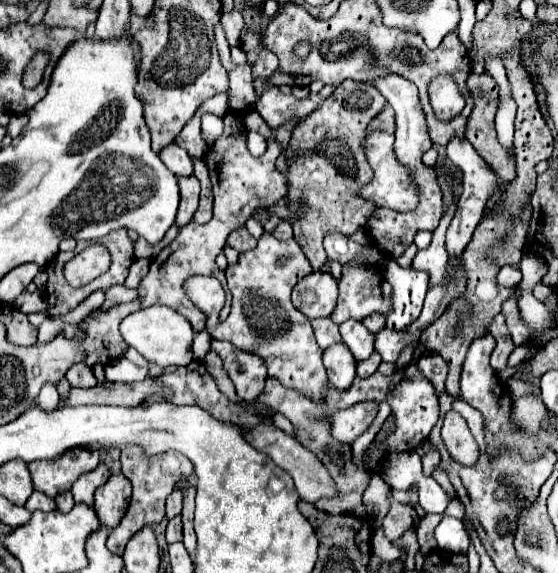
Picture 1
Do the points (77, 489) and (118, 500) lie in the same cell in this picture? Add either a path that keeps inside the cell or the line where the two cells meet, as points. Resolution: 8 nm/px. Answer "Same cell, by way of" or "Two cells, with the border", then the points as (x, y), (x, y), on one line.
Two cells, with the border (93, 507), (95, 502), (95, 491), (108, 481), (108, 478), (110, 478), (111, 474)

